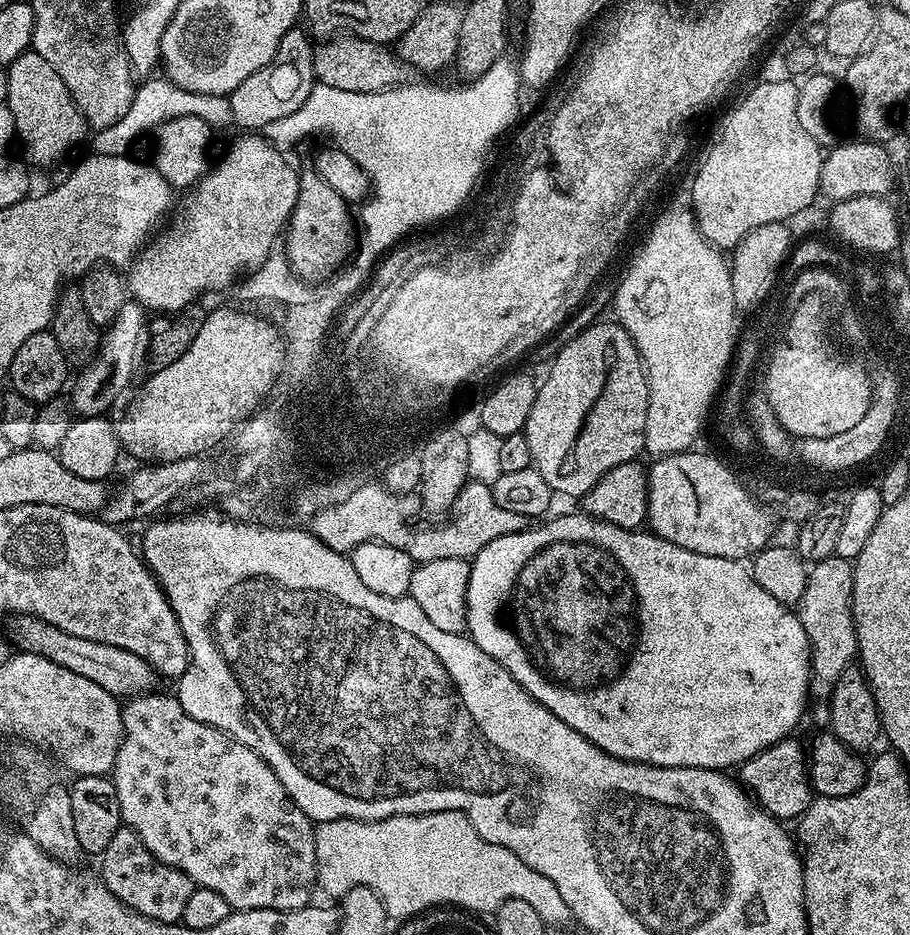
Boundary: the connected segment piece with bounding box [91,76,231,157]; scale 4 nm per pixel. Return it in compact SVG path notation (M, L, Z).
M167 77L145 79L137 87L134 98L131 100L130 108L112 126L99 128L93 133L91 151L94 154L105 154L111 157L127 155L134 143L142 134L155 131L156 128L166 121L178 117L201 117L213 128L218 128L220 124L228 124L231 121L230 106L227 97L216 95L194 94L193 91L182 90L181 87L174 86Z

